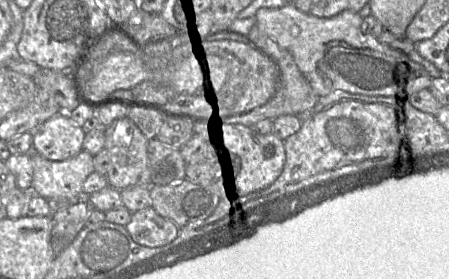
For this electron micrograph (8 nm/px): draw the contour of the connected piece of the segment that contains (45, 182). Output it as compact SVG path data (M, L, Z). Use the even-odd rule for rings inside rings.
M82 150L78 155L63 161L48 160L34 151L32 151L31 157L34 168L34 176L32 181L33 193L36 193L46 199L58 198L76 200L79 197L88 197L83 195L83 184L88 176L95 172L94 156L90 152Z

